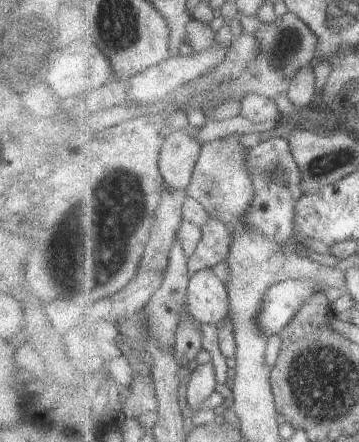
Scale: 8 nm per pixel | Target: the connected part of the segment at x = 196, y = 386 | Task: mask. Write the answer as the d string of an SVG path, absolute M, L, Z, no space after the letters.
M215 363L201 365L187 385L189 407L195 412L203 409L203 402L209 399L215 391L217 392L217 371L215 371Z

